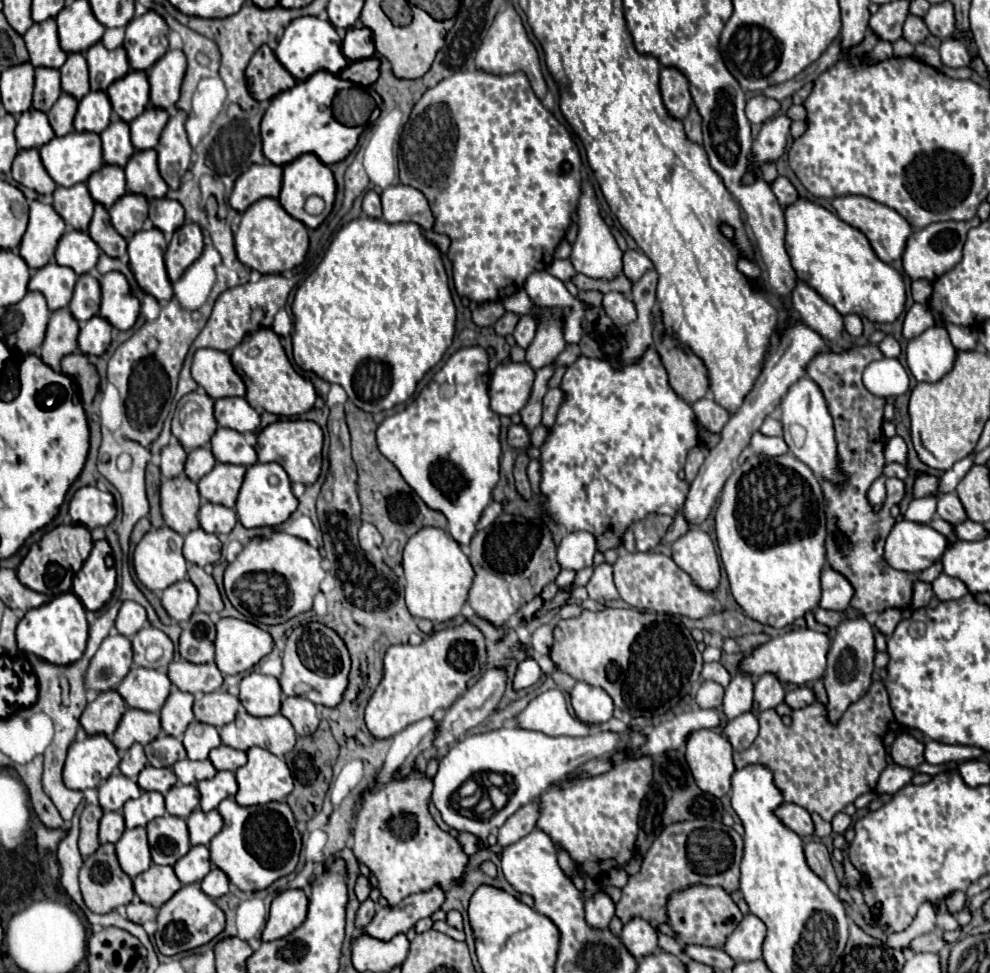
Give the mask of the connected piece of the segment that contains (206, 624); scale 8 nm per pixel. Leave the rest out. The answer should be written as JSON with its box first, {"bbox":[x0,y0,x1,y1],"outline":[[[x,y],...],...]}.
{"bbox":[178,610,214,664],"outline":[[[196,610],[192,618],[182,624],[178,652],[192,664],[214,662],[214,638],[214,622],[208,618],[208,614]]]}

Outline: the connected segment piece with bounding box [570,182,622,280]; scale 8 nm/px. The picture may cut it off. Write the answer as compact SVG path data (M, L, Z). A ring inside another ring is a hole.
M582 184L582 196L578 204L578 238L572 246L570 262L576 272L586 274L590 278L614 278L622 274L622 250L618 248L610 228L604 224L604 220L598 214L598 204L594 202L594 188L590 184Z

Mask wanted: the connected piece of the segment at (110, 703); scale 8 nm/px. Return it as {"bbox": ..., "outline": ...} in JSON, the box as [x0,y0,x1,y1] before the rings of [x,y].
{"bbox":[80,690,126,738],"outline":[[[116,690],[102,692],[102,694],[98,694],[98,698],[94,702],[90,702],[84,708],[84,712],[80,716],[80,726],[86,730],[88,736],[104,734],[110,738],[122,718],[124,710],[126,710],[126,704]]]}

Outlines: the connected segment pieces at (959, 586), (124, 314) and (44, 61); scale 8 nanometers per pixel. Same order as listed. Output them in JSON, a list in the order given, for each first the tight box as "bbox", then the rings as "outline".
[{"bbox":[932,572,968,602],"outline":[[[940,572],[940,576],[932,582],[932,588],[934,588],[934,594],[944,602],[944,600],[956,600],[964,594],[968,594],[968,588],[962,580],[958,578],[952,578],[948,576],[946,572]]]},{"bbox":[100,272,140,330],"outline":[[[108,272],[100,278],[100,288],[100,316],[104,316],[118,330],[132,328],[140,312],[140,300],[132,294],[128,278],[122,272]]]},{"bbox":[24,18,66,68],"outline":[[[48,18],[44,22],[34,22],[26,34],[24,42],[30,52],[30,62],[34,68],[46,66],[46,68],[60,68],[66,60],[66,52],[60,48],[58,42],[58,30],[56,20]]]}]

